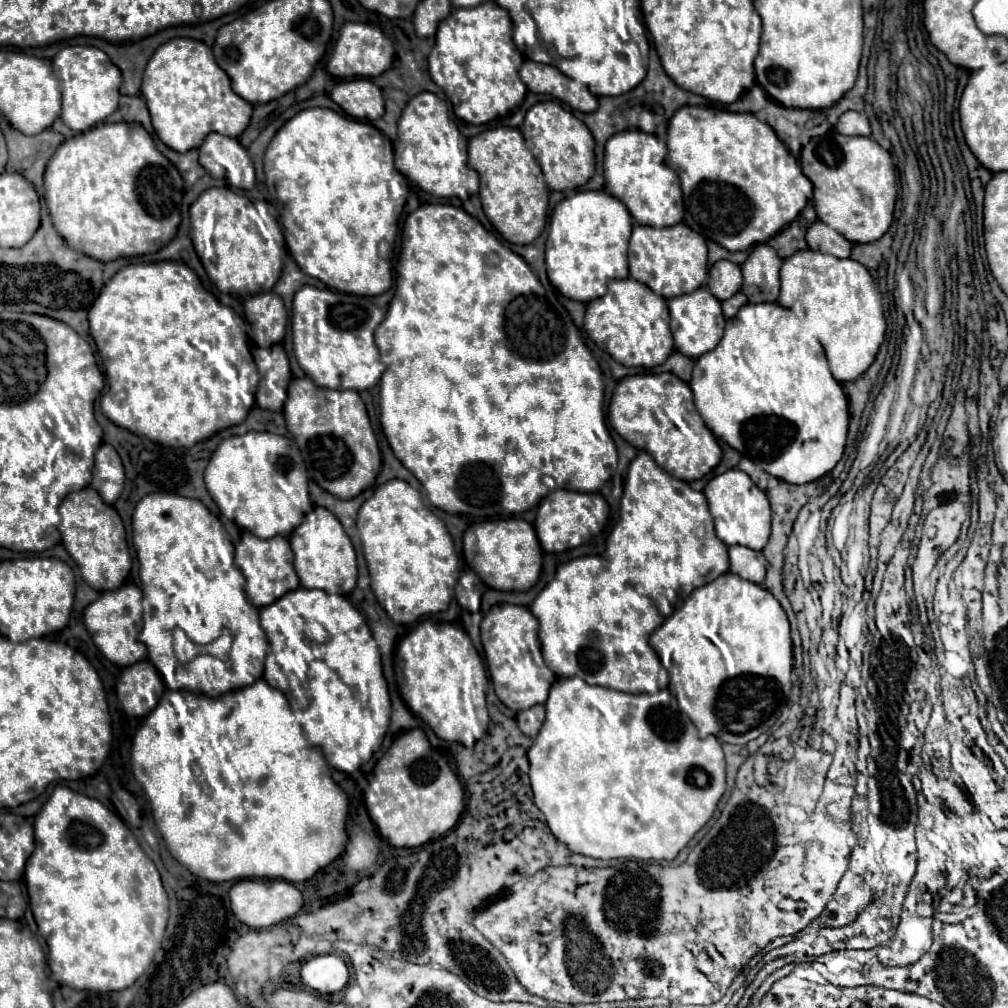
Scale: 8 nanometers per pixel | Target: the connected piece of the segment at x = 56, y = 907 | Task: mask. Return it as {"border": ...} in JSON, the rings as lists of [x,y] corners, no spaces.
{"border":[[[58,786],[52,792],[52,796],[48,798],[48,802],[42,806],[42,810],[36,814],[34,838],[36,838],[36,848],[26,862],[24,880],[26,880],[26,888],[28,888],[28,896],[30,896],[30,908],[34,912],[36,924],[38,924],[38,932],[44,936],[44,940],[48,944],[48,966],[50,966],[52,978],[58,984],[66,984],[74,990],[112,992],[132,986],[146,972],[150,962],[154,960],[154,954],[162,944],[166,922],[168,922],[168,896],[166,896],[166,890],[162,886],[162,880],[160,880],[160,874],[158,874],[154,862],[144,854],[144,850],[136,842],[134,834],[128,830],[128,826],[122,822],[122,818],[116,812],[108,810],[102,802],[88,798],[84,794],[78,794],[66,786]]]}

